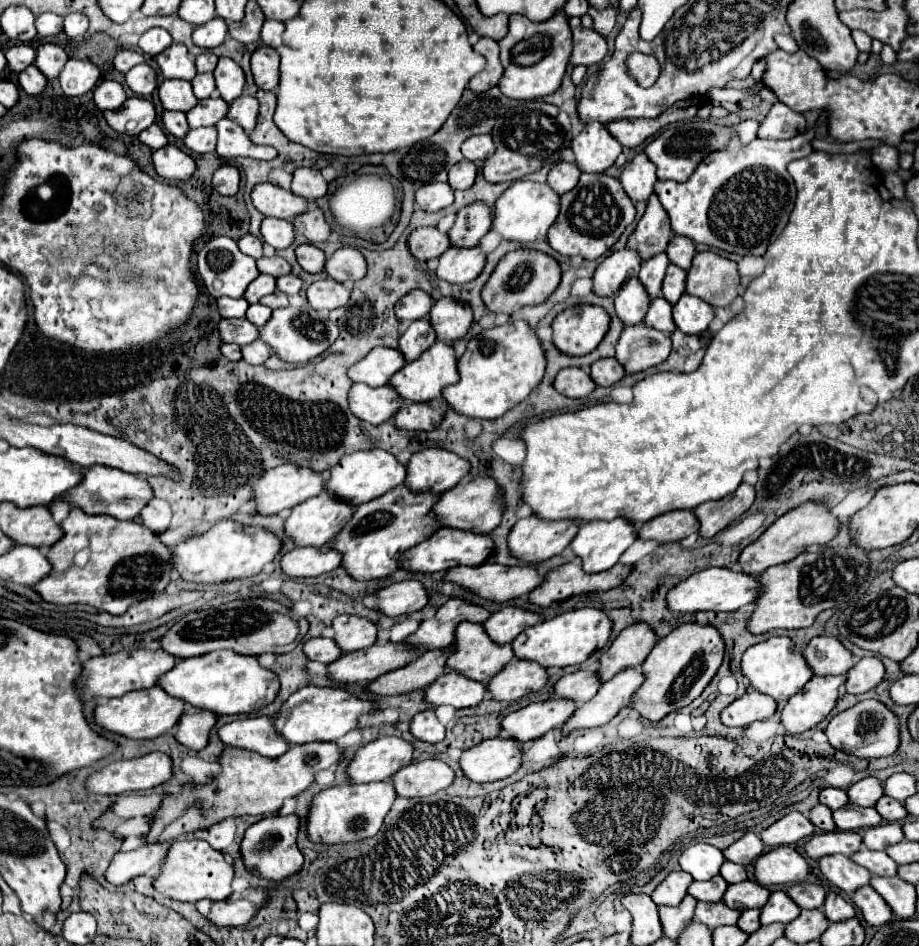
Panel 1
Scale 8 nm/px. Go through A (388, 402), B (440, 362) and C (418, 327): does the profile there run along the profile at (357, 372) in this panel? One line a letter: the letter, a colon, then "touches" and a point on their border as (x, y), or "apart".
A: touches (371, 386)
B: touches (396, 372)
C: touches (402, 354)

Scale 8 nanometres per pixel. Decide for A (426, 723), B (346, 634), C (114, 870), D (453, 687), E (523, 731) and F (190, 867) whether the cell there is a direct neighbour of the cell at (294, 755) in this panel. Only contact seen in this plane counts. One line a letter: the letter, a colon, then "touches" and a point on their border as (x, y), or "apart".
A: apart
B: apart
C: touches (159, 841)
D: apart
E: apart
F: touches (179, 837)

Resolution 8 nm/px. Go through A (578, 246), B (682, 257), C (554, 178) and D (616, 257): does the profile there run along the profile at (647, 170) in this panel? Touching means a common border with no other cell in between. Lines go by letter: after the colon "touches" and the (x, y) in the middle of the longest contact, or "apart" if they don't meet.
A: touches (625, 191)
B: apart
C: apart
D: apart

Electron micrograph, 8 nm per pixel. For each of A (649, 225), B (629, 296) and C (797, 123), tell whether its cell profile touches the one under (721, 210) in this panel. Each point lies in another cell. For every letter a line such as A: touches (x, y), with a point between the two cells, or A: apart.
A: touches (665, 211)
B: apart
C: touches (780, 139)

